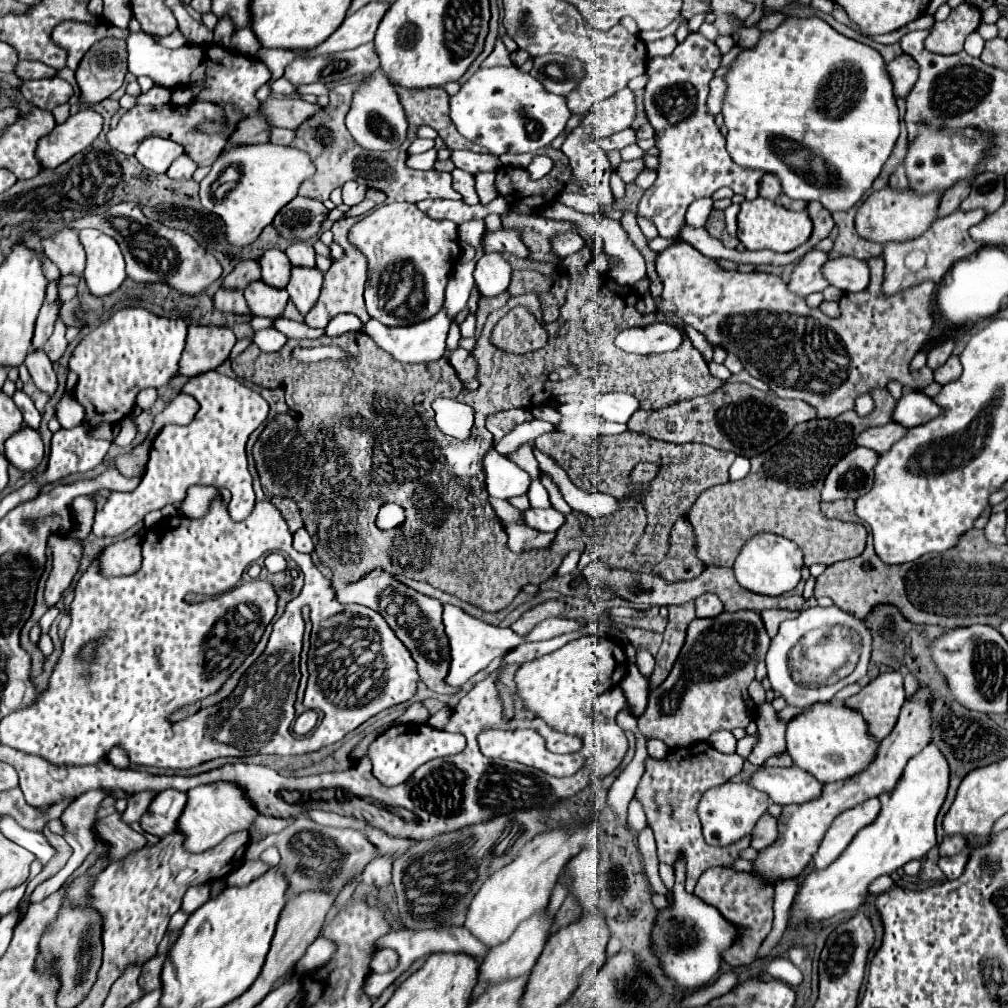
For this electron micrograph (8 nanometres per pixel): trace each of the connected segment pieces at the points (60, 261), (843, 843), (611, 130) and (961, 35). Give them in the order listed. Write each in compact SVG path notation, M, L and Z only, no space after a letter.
M60 229L50 237L42 237L40 243L46 255L58 265L62 275L70 275L70 273L82 275L86 267L86 257L76 231Z
M878 797L866 799L864 803L840 813L826 831L826 837L820 843L818 851L814 853L814 865L818 869L826 869L830 863L834 863L842 855L842 851L850 845L854 835L866 825L870 825L878 817L878 813L880 813Z
M626 87L614 95L610 95L604 101L598 101L590 107L588 115L584 117L584 127L592 129L590 137L610 137L622 129L628 129L634 121L634 93Z
M958 5L956 9L952 9L948 19L944 19L942 23L934 23L932 33L926 39L926 49L942 55L960 53L964 49L964 39L978 29L980 21L982 11L978 11L976 5Z

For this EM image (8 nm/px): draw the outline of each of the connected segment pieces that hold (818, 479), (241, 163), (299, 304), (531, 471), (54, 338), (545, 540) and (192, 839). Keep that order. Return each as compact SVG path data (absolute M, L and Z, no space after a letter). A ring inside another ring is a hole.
M884 389L882 407L876 407L866 417L846 411L834 421L812 419L808 423L800 423L782 443L752 457L752 471L744 479L734 483L728 481L726 485L716 485L710 491L704 491L688 513L688 521L696 533L698 557L704 565L732 567L742 543L758 533L774 533L798 543L808 567L814 563L832 565L858 557L866 545L866 529L858 523L824 517L820 513L820 491L830 467L856 447L856 437L864 429L888 423L892 407L894 397Z
M272 143L234 147L228 153L220 155L216 159L216 163L212 165L212 171L200 181L200 203L202 203L202 207L206 211L216 213L226 223L226 241L230 245L246 247L246 245L254 243L258 239L258 235L262 233L262 229L272 223L276 213L298 195L298 187L300 187L300 183L304 181L306 175L314 175L314 165L310 163L310 157L304 151L298 151L298 149L292 149L292 147L284 147L284 145L272 145ZM228 167L236 167L240 171L240 177L236 181L236 187L232 191L228 191L224 195L224 199L220 201L220 175Z
M292 267L292 277L286 291L302 315L306 315L318 301L320 287L322 273L316 267Z
M520 447L520 449L518 449L518 455L510 455L510 461L516 463L520 469L524 469L532 479L540 479L538 461L534 459L532 447Z
M58 315L56 325L54 325L54 333L50 335L50 339L46 341L46 345L42 347L42 351L50 357L50 361L58 361L64 355L64 351L68 347L68 341L66 341L64 335L66 335L66 323Z
M504 525L508 533L508 549L514 553L524 553L532 549L546 549L554 541L556 533L540 533L526 525Z
M236 783L200 785L188 791L188 803L178 821L178 829L186 835L186 849L190 853L202 853L210 847L216 847L230 833L250 829L258 815L260 813L250 807L250 801L246 799L246 795L242 795L242 787L238 787Z

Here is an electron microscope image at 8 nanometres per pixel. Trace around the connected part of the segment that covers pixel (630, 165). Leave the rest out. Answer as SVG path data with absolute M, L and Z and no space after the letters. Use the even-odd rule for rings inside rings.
M636 159L636 161L628 161L628 163L620 163L620 167L616 171L624 183L632 183L642 169L644 169L644 161Z

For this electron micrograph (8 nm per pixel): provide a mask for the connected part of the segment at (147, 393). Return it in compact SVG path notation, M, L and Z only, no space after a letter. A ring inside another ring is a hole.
M142 389L136 397L136 405L142 409L148 409L156 401L156 389Z

